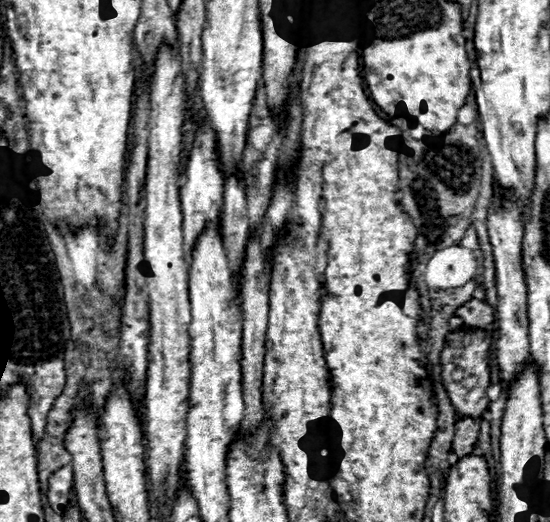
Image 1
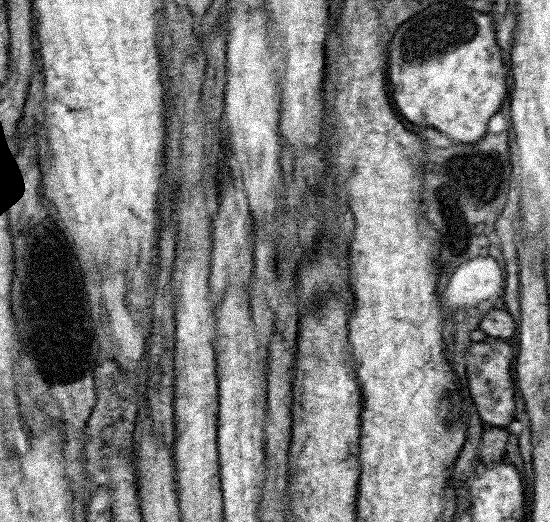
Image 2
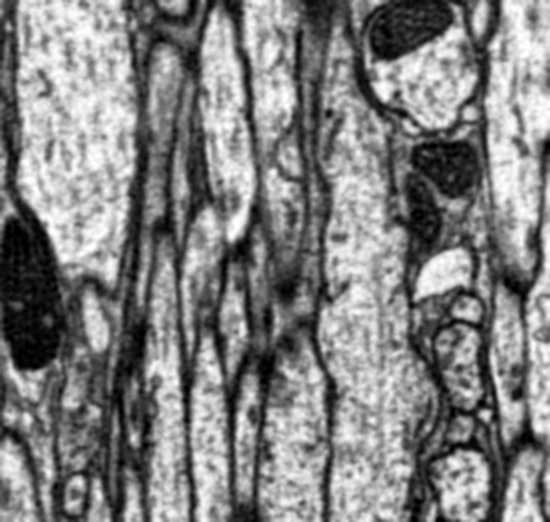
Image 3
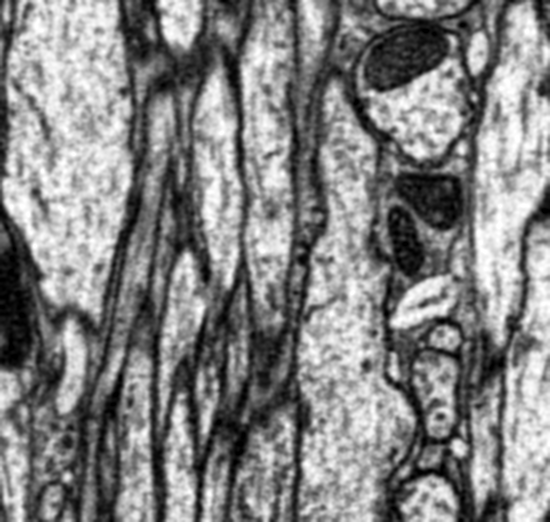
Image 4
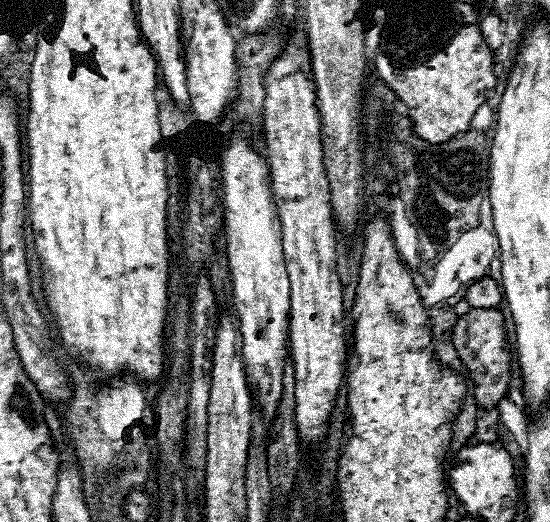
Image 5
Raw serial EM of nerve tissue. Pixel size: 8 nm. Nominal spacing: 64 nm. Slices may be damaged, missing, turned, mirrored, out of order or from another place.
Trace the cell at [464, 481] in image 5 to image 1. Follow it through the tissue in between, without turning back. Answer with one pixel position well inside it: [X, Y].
[467, 494]

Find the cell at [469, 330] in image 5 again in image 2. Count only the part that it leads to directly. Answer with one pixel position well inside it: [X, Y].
[490, 365]

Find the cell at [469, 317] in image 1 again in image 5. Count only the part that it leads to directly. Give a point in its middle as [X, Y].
[486, 293]

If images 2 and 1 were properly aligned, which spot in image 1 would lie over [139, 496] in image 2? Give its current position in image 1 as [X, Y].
[104, 476]

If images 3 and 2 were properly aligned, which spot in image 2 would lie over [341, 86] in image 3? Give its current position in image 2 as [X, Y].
[368, 100]

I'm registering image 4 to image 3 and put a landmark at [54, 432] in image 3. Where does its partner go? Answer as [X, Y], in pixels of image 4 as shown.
[27, 437]

